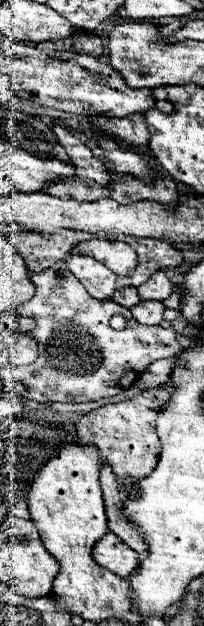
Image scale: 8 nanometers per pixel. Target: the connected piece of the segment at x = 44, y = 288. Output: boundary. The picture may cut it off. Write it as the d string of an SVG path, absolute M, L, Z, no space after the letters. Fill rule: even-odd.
M62 261L55 263L51 269L45 269L43 273L29 273L35 294L31 301L17 309L17 315L37 321L37 327L29 331L29 335L39 339L39 357L31 365L19 367L19 395L25 399L39 403L91 403L103 397L115 397L119 391L131 387L153 361L173 357L183 349L177 343L173 329L135 323L129 309L121 307L113 299L99 301L91 297L72 273L57 275L59 270L66 271ZM115 313L125 315L129 321L123 331L115 331L109 325L109 319Z

